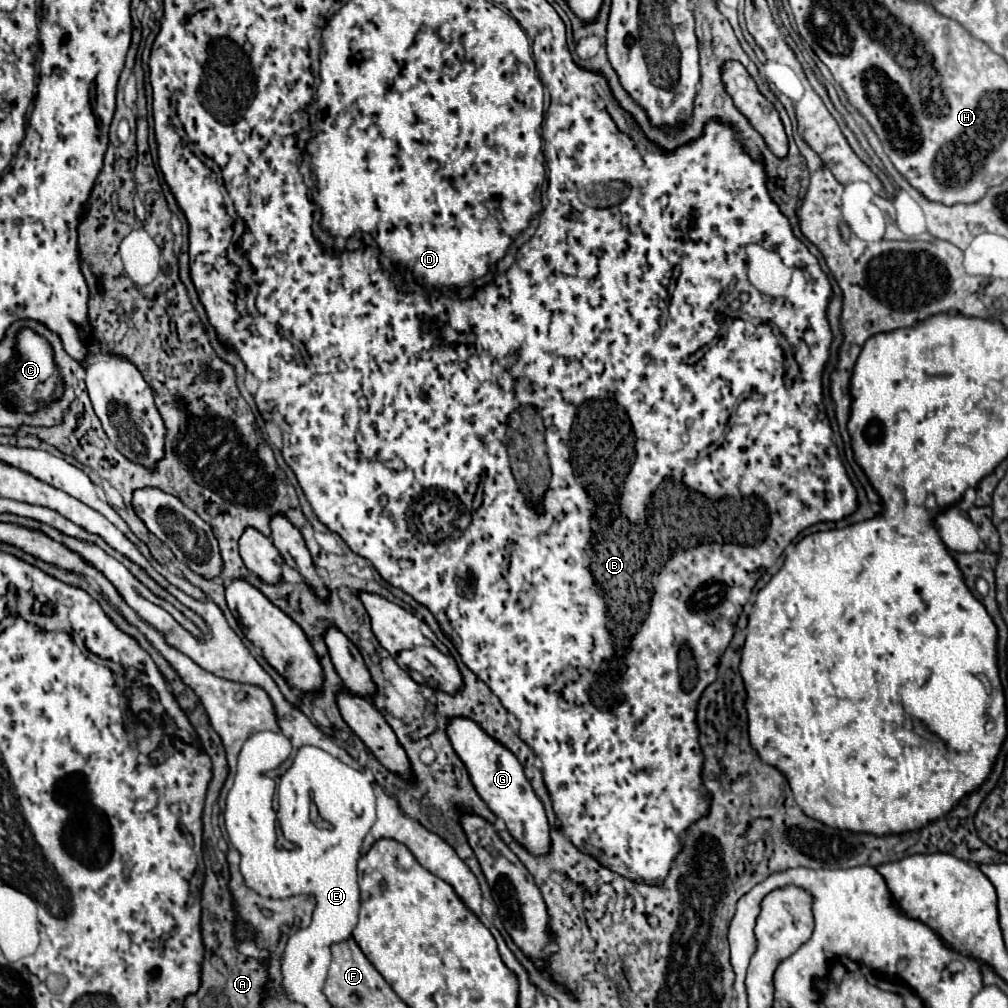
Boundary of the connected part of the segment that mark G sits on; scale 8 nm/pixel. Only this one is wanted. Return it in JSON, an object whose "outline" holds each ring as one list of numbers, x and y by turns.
{"outline":[[452,719,448,725,448,737,458,753,458,757,464,761,470,779,478,791,478,795,484,799,488,809,506,823,508,833,528,849,530,855,548,855,550,853,550,825,544,813,544,807,534,793,532,785,524,777,524,769,520,761,500,743,496,743,492,737,488,737,480,725,472,723,470,719]]}

